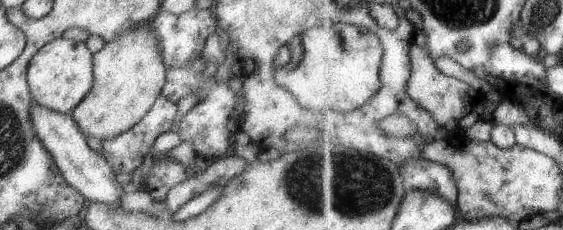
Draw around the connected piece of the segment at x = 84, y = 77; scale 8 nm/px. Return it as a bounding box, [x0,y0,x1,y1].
[27,38,93,113]

